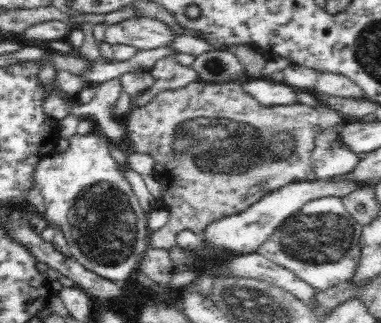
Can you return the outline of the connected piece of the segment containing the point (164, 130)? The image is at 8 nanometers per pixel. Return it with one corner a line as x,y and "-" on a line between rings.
201,79
192,80
190,84
182,86
182,88
170,88
170,90
162,90
153,96
153,99
144,106
133,107
124,116
126,118
126,126
124,139
128,143
128,150
132,153
142,153
150,155
154,166
152,176
162,186
162,202
165,209
169,213
168,223
166,226
149,233
149,247
156,249
170,250
176,245
176,235
182,230
191,230
196,234
202,234
206,227
210,227
210,224
222,220
222,218
230,218
230,216
236,216
246,212
250,205
260,202
263,197
268,194
273,194
276,190
281,190
282,187
291,183
301,181
314,181
316,174
313,171
313,150
315,149
316,137
326,129
330,131
336,131
337,127
342,125
342,114
336,109
328,107
323,104
319,109
306,106
300,103
294,103
288,106
266,106
261,102
258,102
251,94
248,94
242,87
242,82
230,81
230,82
208,82

